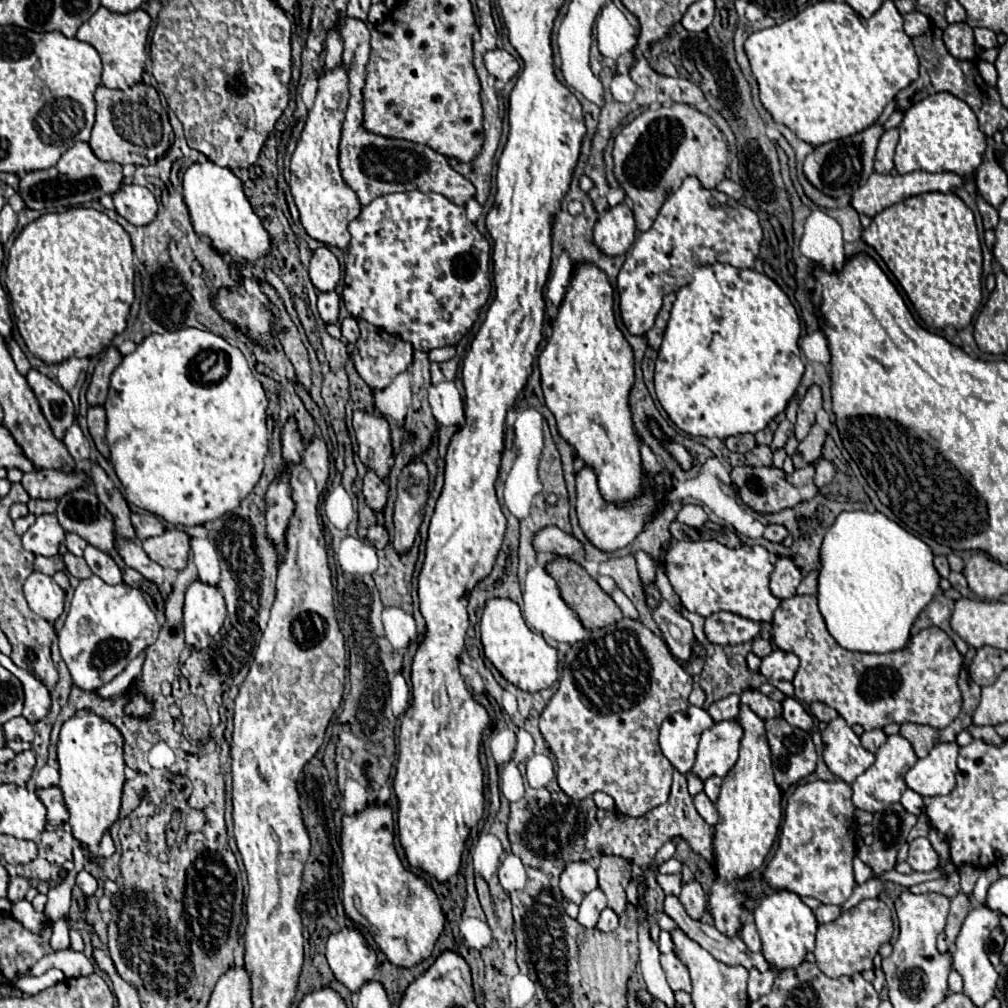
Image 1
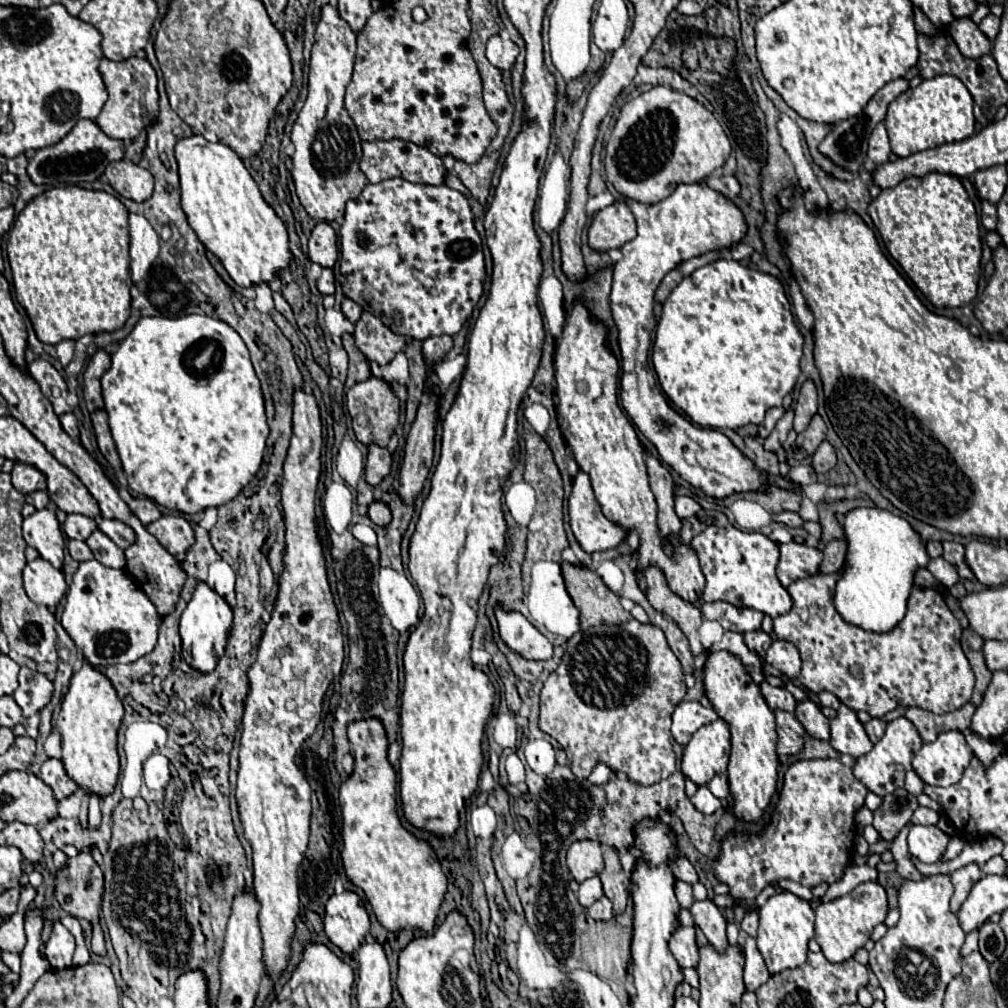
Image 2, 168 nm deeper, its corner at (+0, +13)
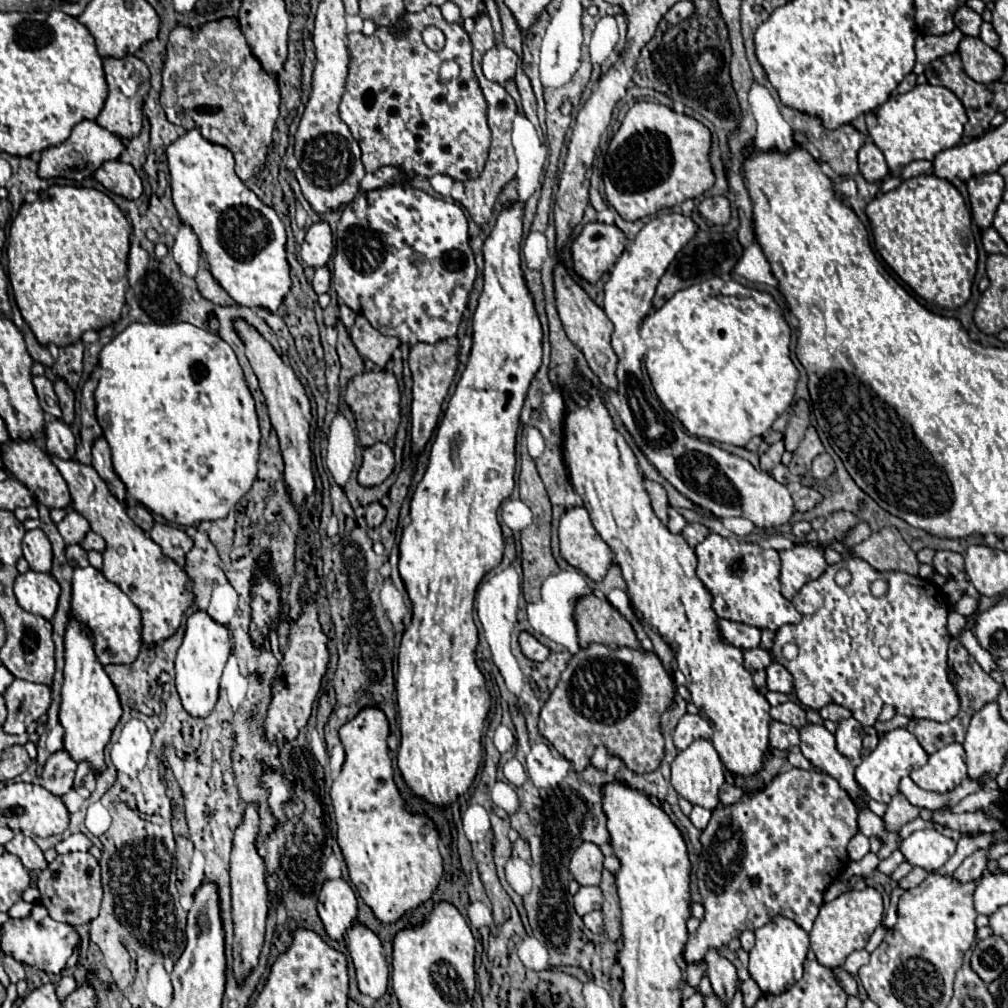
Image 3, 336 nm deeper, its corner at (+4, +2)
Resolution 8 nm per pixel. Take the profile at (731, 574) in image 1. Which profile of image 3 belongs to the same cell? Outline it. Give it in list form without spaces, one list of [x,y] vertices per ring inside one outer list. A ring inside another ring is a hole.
[[[709,534],[695,548],[697,576],[713,596],[713,608],[719,618],[755,626],[759,630],[779,630],[783,624],[797,624],[801,614],[791,600],[779,592],[781,560],[777,550],[761,548],[745,540],[727,540],[719,534]]]

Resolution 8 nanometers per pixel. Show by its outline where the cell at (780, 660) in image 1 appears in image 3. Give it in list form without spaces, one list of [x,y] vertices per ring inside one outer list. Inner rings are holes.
[[[771,662],[771,666],[767,668],[767,688],[773,692],[789,694],[793,688],[793,676],[787,672],[785,666]]]

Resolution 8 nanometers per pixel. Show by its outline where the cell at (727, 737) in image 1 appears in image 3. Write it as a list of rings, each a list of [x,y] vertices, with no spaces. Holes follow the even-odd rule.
[[[695,740],[687,750],[681,750],[677,758],[671,762],[671,784],[679,796],[689,800],[691,804],[713,810],[719,806],[719,788],[723,786],[723,764],[709,740]]]

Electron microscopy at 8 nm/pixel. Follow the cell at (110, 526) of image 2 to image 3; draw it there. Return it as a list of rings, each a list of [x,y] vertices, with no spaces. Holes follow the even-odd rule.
[[[87,532],[85,534],[85,538],[81,540],[81,546],[85,548],[85,550],[95,550],[95,552],[103,552],[105,550],[105,540],[99,536],[99,534],[95,534],[95,532]]]

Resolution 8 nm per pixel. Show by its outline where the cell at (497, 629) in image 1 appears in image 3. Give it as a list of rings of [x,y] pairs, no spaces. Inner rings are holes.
[[[521,632],[519,636],[519,644],[521,644],[521,650],[523,654],[533,660],[533,662],[543,662],[547,656],[549,656],[549,648],[543,646],[535,636],[531,636],[529,632]]]

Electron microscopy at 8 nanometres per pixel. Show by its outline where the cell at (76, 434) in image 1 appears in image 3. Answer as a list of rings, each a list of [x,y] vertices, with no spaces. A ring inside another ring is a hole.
[[[51,420],[45,428],[45,452],[63,460],[71,460],[75,454],[75,436],[63,420]]]

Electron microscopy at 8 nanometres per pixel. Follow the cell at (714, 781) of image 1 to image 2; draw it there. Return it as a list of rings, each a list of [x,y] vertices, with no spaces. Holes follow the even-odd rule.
[[[727,773],[715,775],[715,777],[707,783],[707,787],[711,789],[711,793],[713,793],[715,797],[719,797],[719,799],[727,798],[730,793]]]

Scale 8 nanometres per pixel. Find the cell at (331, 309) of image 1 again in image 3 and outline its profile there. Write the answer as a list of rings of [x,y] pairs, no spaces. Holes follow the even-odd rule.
[[[321,266],[321,268],[317,268],[317,270],[315,270],[313,290],[315,290],[317,294],[329,292],[329,268],[327,268],[327,266]]]

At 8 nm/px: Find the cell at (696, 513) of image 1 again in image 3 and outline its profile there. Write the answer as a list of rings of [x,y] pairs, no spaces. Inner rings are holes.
[[[671,508],[669,510],[669,524],[667,524],[667,528],[673,532],[673,534],[679,534],[683,528],[685,528],[685,518],[675,510],[675,508]]]

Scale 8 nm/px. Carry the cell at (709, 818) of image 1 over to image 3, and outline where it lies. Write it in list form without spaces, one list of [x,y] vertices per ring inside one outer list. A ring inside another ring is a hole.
[[[693,806],[693,812],[689,814],[689,820],[697,830],[703,830],[709,824],[709,818],[711,818],[711,810],[705,810],[701,806]]]

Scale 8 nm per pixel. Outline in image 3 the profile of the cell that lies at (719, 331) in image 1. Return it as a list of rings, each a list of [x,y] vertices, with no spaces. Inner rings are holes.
[[[713,276],[679,290],[659,310],[651,312],[641,324],[641,336],[663,340],[661,348],[647,350],[645,368],[663,406],[681,420],[691,436],[745,446],[753,436],[763,436],[793,402],[799,372],[789,358],[791,330],[767,292]]]

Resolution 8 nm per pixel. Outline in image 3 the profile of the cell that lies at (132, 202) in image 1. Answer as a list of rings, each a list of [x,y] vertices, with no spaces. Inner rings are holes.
[[[107,160],[101,164],[101,168],[95,172],[95,178],[109,190],[119,196],[125,196],[129,200],[135,200],[143,192],[141,178],[137,176],[135,168],[131,164],[125,164],[121,160]]]

